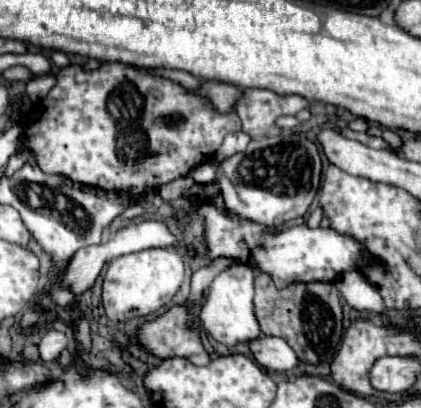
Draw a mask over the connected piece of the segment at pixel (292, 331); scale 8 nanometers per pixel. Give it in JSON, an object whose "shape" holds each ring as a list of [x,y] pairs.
{"shape":[[[256,274],[254,278],[254,314],[260,330],[268,336],[282,336],[300,362],[320,364],[334,356],[336,346],[342,340],[342,306],[338,300],[338,290],[332,284],[292,284],[278,292],[274,282],[266,274]]]}

